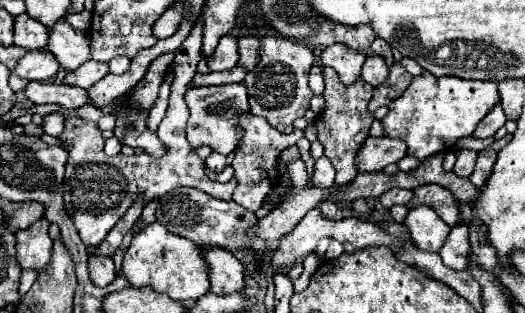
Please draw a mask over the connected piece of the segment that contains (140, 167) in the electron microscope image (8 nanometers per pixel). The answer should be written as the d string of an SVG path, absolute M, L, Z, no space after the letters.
M197 19L195 27L191 29L191 35L181 43L181 47L175 51L173 59L173 85L169 95L169 107L159 123L156 134L163 137L165 147L169 147L167 155L161 159L153 159L151 155L139 153L139 155L115 155L107 157L103 151L105 139L101 137L101 131L95 123L83 121L79 117L67 115L65 117L65 131L59 135L61 145L67 149L67 167L63 177L63 197L65 197L65 209L69 217L73 219L73 225L77 227L83 243L97 245L101 243L107 233L115 227L115 223L127 213L127 209L142 198L144 207L155 198L161 198L167 191L175 187L195 187L203 193L209 193L215 199L229 201L237 181L231 179L229 183L217 183L207 177L203 159L195 153L193 147L189 147L185 137L185 125L189 111L183 101L183 93L187 91L189 83L195 77L197 63L201 61L201 19Z

